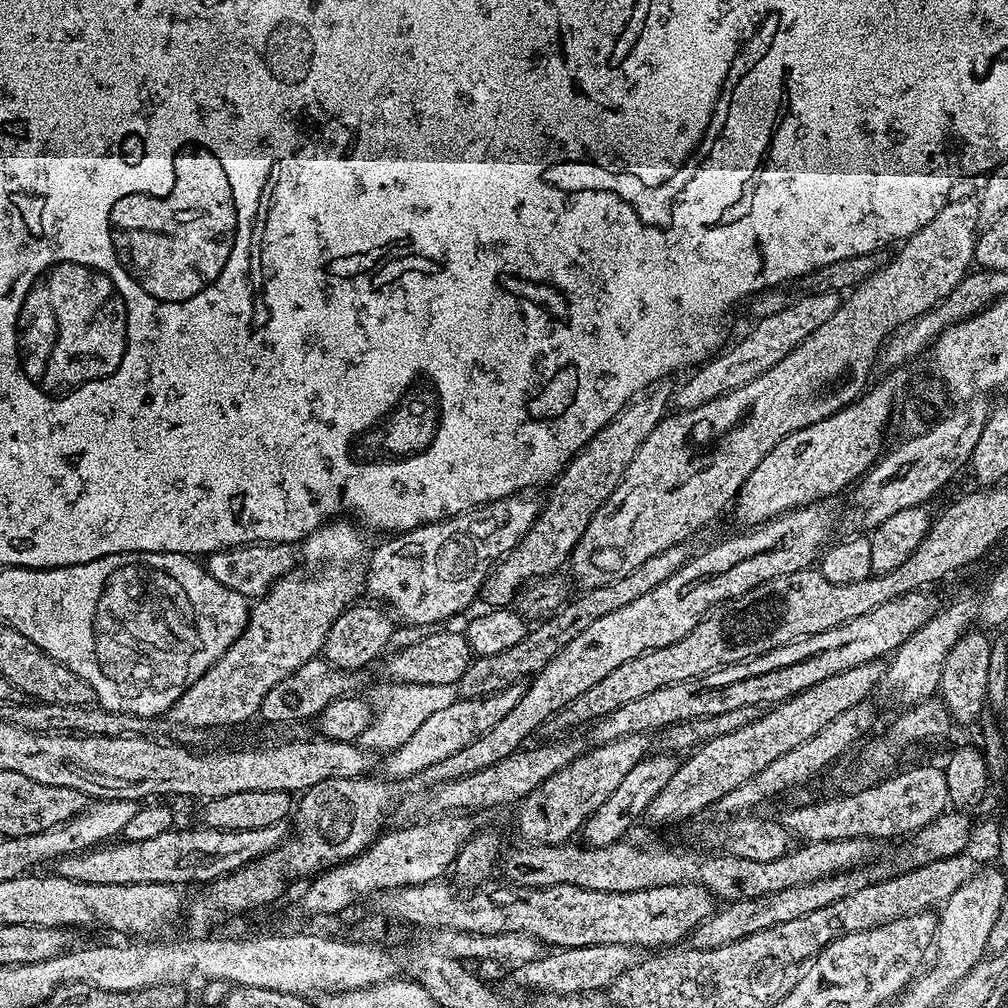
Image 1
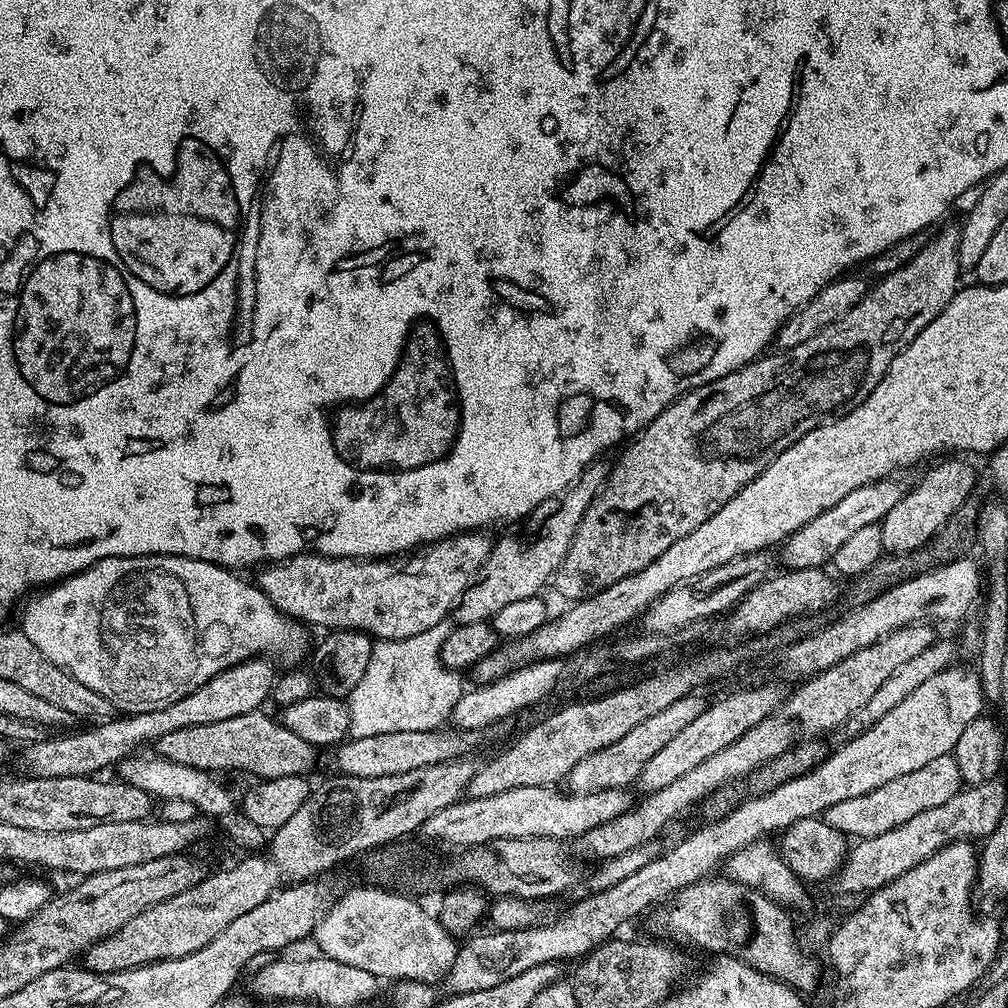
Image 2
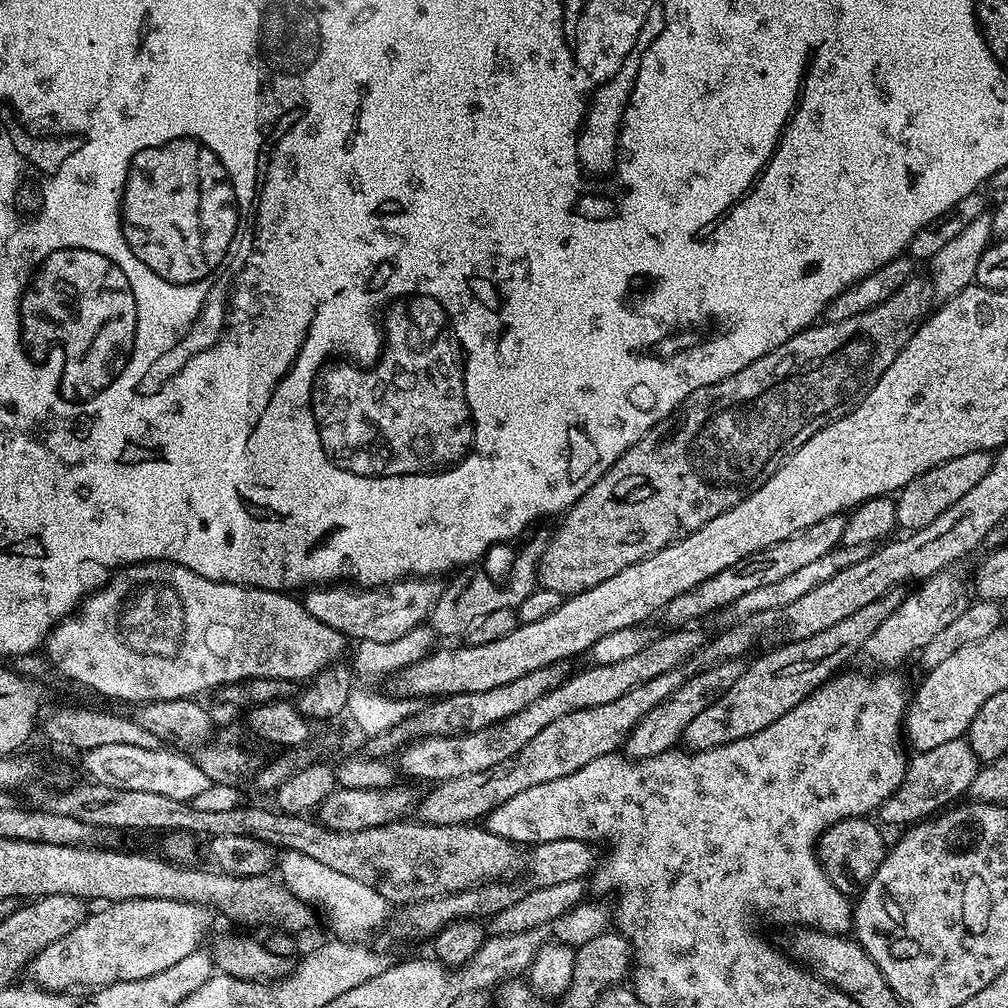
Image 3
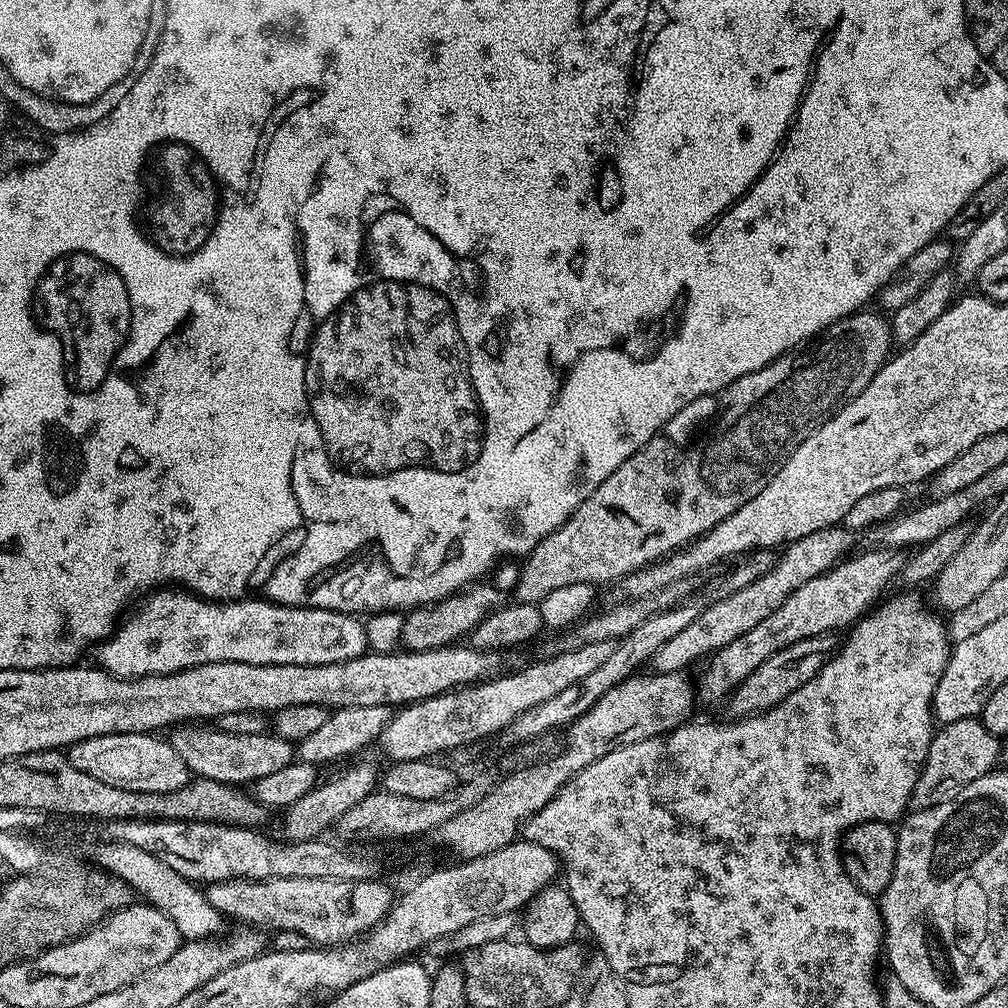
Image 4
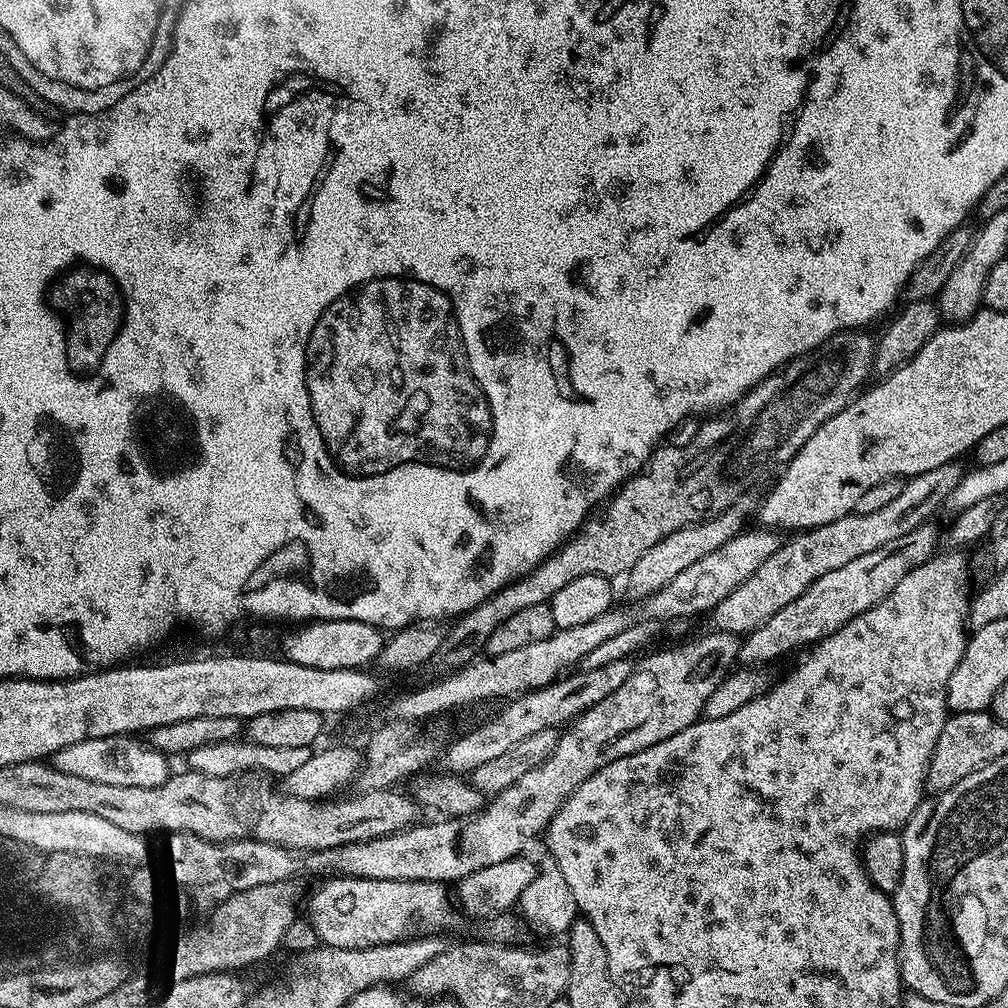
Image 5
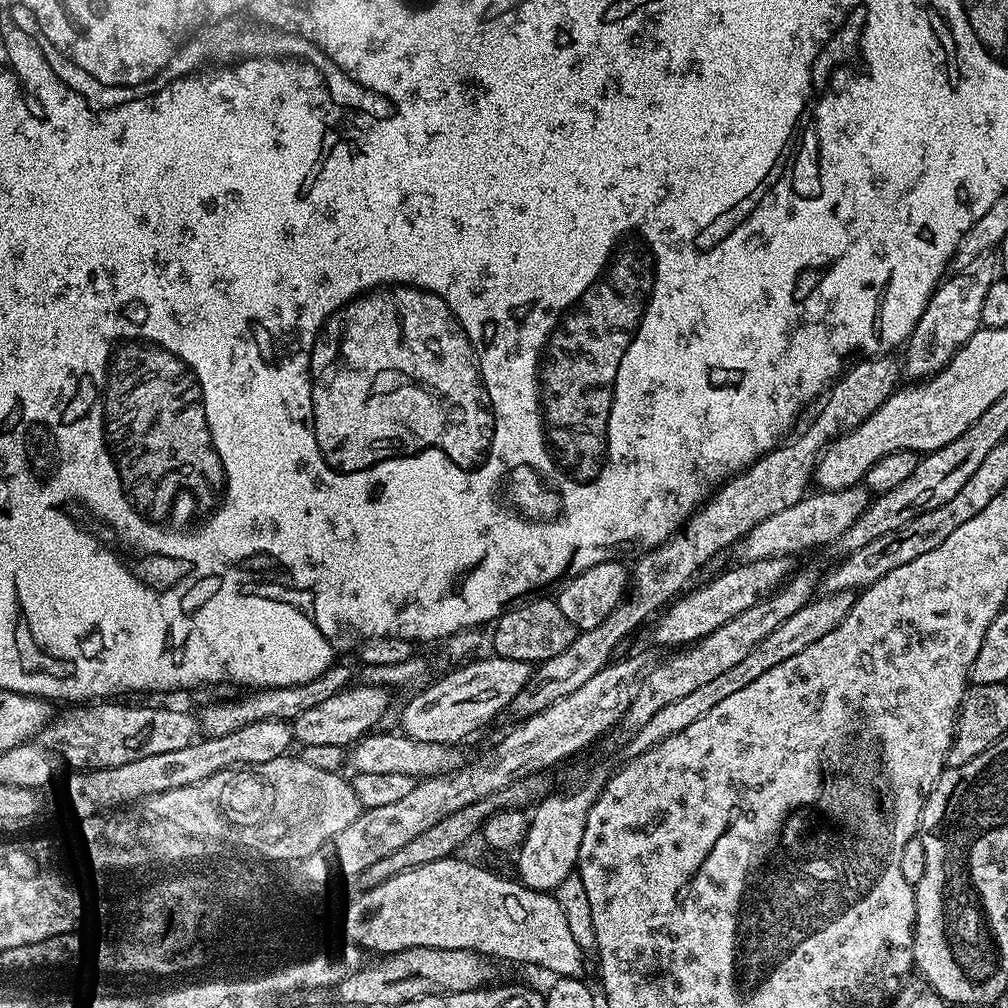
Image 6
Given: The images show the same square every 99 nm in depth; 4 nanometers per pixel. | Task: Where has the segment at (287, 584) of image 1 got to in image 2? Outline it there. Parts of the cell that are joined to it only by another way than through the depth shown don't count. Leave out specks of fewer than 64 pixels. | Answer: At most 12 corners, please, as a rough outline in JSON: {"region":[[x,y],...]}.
{"region":[[268,658],[222,670],[162,710],[27,745],[34,777],[95,777],[164,734],[259,709]]}

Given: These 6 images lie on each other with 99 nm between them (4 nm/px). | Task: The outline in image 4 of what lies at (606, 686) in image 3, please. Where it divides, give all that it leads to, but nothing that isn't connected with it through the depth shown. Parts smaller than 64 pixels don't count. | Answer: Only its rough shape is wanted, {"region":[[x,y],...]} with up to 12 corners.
{"region":[[853,529],[791,541],[758,582],[709,604],[654,654],[684,672],[853,551]]}

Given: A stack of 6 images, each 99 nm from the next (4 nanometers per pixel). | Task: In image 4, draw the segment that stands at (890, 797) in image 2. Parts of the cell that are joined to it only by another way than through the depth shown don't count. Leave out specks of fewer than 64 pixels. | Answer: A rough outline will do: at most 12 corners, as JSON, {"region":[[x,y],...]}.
{"region":[[971,716],[930,742],[911,807],[997,767],[1001,737]]}

